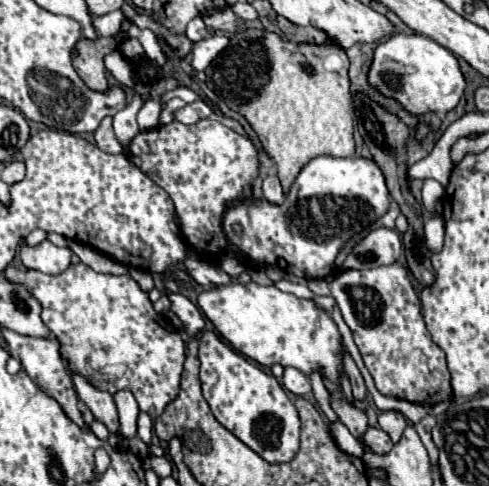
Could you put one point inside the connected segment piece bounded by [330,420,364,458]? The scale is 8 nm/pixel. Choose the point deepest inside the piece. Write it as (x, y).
(342, 436)

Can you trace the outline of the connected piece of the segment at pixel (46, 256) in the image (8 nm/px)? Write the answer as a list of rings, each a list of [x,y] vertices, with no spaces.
[[[24,240],[20,244],[20,260],[28,270],[38,270],[44,274],[62,274],[70,266],[70,248],[58,248],[50,240],[38,246],[28,246]]]

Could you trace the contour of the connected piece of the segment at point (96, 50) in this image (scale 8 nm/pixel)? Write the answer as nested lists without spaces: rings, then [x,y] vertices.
[[[82,36],[76,42],[72,64],[88,88],[94,88],[98,92],[106,90],[108,82],[106,82],[106,68],[102,64],[102,58],[104,54],[114,50],[116,50],[116,40],[112,36],[108,38],[98,36],[96,40],[88,40]]]

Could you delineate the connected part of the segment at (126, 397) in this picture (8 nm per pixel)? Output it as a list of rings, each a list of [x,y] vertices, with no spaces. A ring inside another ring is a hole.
[[[118,390],[114,394],[118,414],[120,414],[120,436],[134,438],[136,436],[136,418],[138,418],[138,402],[130,390]]]

